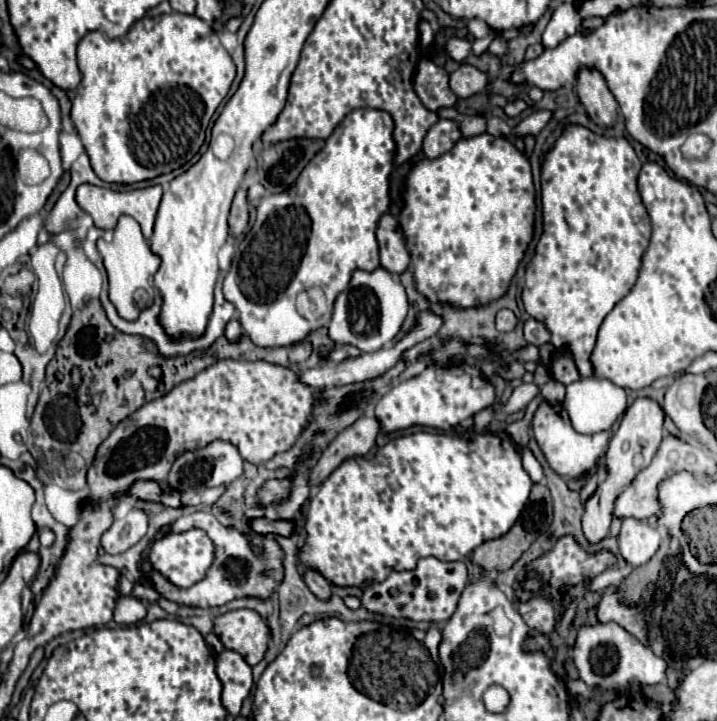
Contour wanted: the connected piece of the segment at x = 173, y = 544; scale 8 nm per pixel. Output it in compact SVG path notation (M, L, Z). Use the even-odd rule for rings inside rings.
M189 530L183 534L167 534L167 536L157 536L151 550L149 550L149 560L155 570L159 570L163 576L167 576L175 586L179 588L189 588L195 582L199 582L207 568L211 566L215 556L213 542L203 530Z

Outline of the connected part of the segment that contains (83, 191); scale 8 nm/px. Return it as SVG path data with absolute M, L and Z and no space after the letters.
M81 184L81 186L77 186L75 200L81 206L81 210L87 212L93 218L93 222L95 222L97 228L115 228L117 218L121 214L129 214L129 216L133 216L139 222L139 226L143 230L143 236L145 238L151 238L155 214L157 214L159 202L161 202L161 186L155 184L155 186L147 186L147 188L117 192L117 190L101 188L101 186L93 186L93 184Z

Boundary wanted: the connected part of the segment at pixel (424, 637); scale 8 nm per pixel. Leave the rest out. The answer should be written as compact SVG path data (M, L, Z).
M431 626L425 632L423 630L411 630L411 636L415 640L419 640L423 644L423 648L429 650L431 656L437 656L437 646L441 642L441 630L437 626Z

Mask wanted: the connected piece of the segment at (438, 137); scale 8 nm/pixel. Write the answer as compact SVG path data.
M437 120L433 128L425 134L423 152L427 158L437 158L453 148L453 144L461 138L459 124L455 120Z

